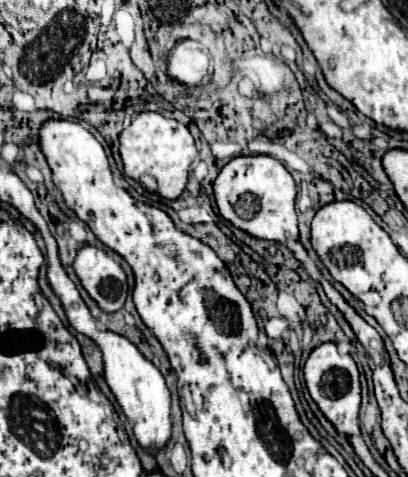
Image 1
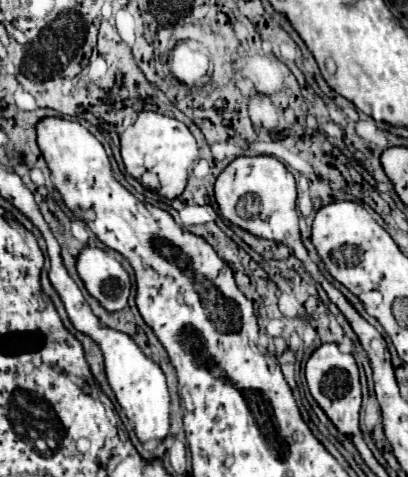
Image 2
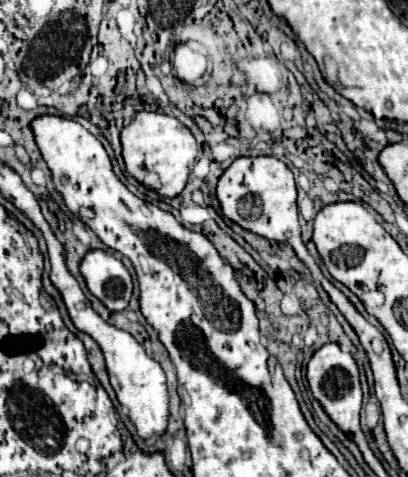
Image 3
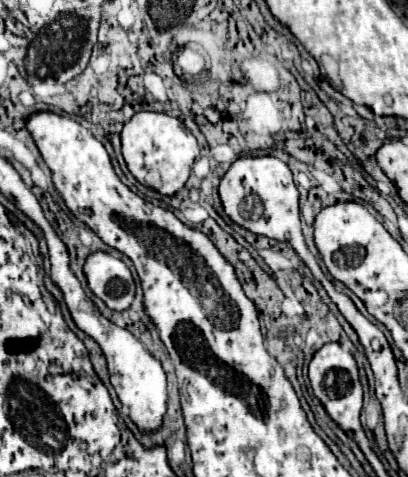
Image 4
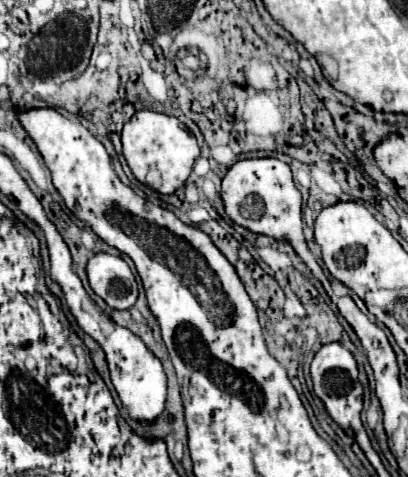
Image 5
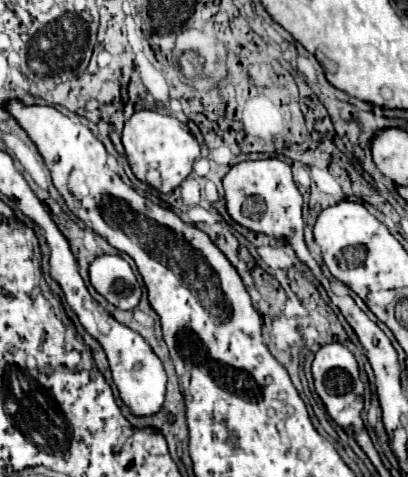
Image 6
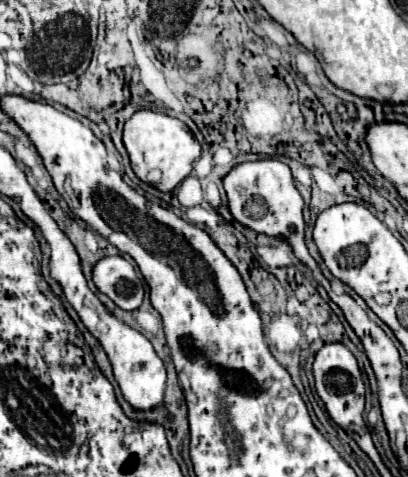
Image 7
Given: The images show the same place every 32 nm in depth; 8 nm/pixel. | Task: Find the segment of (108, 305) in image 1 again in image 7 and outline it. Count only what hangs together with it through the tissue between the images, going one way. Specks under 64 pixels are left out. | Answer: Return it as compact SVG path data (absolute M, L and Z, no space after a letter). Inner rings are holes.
M122 256L100 258L92 268L92 280L96 288L122 310L134 310L142 304L144 288L132 264Z

